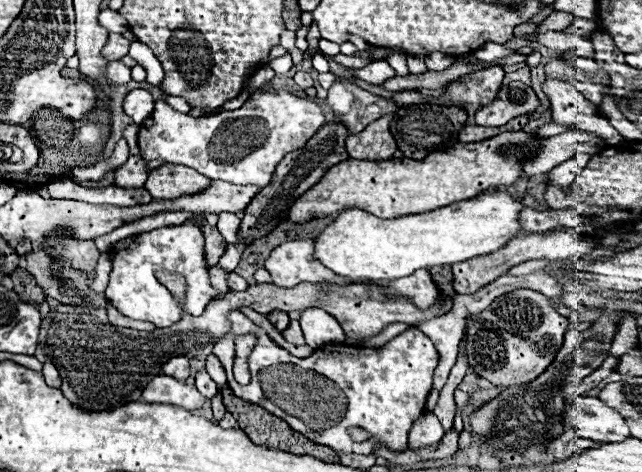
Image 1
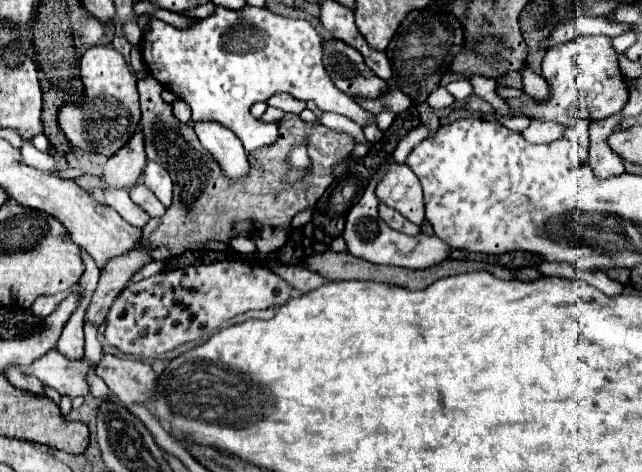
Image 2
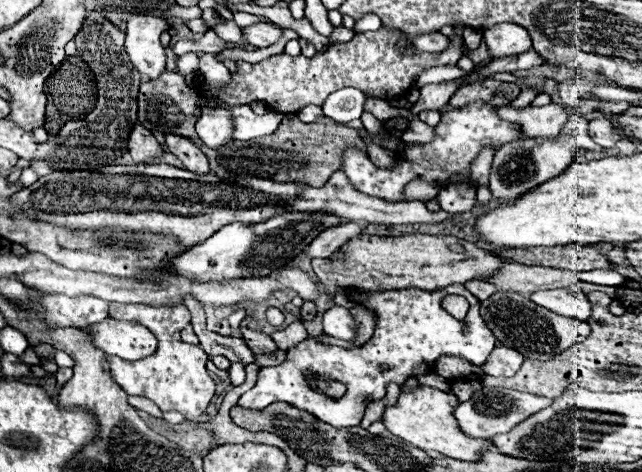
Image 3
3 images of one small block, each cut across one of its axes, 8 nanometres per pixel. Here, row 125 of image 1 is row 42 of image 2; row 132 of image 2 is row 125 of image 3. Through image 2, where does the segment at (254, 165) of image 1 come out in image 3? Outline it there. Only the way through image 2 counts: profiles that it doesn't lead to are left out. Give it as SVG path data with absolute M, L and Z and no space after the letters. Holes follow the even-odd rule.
M226 106L226 108L234 116L234 134L232 134L234 140L252 140L252 138L258 138L258 136L268 136L278 128L278 116L284 116L284 114L278 114L278 112L268 112L264 116L258 116L250 110L250 106Z

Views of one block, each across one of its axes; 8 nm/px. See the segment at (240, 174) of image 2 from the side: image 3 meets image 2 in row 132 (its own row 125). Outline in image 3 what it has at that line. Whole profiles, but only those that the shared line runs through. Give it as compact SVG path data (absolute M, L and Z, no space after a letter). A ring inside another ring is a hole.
M204 106L200 120L196 122L196 132L202 138L202 142L210 148L220 148L226 144L234 132L234 120L232 114L222 106Z

